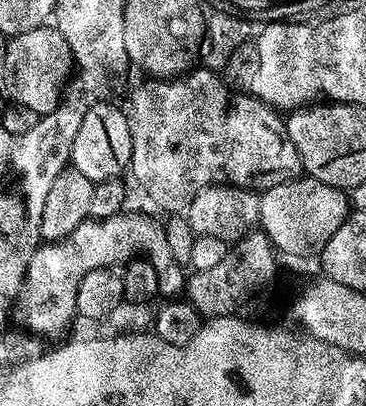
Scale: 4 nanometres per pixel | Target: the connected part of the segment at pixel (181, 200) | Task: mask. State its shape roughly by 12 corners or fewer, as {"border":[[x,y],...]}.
{"border":[[216,72],[145,79],[129,169],[166,214],[302,176],[282,116]]}

